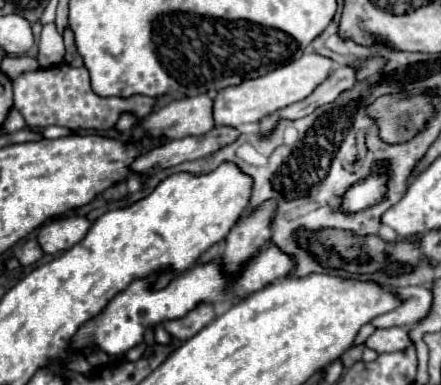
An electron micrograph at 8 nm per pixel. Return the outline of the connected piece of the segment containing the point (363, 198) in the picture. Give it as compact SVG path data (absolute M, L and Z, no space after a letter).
M388 160L374 162L370 172L340 196L340 210L356 214L380 204L388 192Z

